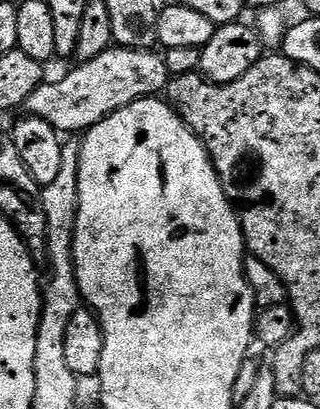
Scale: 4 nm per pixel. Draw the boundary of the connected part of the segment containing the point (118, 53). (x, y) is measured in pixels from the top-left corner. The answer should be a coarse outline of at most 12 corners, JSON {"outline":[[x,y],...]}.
{"outline":[[112,46],[40,84],[26,111],[86,133],[166,93],[155,50]]}

